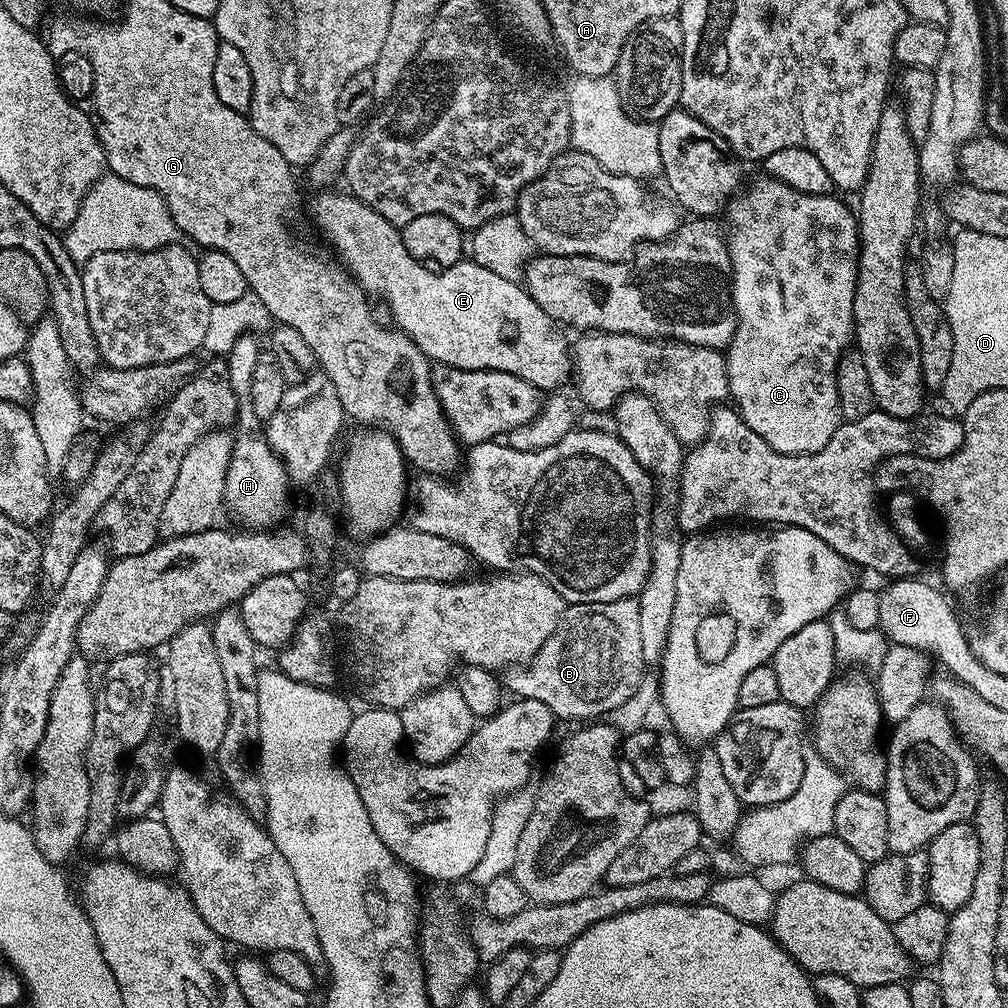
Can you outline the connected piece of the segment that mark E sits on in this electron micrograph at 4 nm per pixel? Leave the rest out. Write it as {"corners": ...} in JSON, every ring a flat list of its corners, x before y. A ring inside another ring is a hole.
{"corners":[[324,190,317,195,320,197,312,204,313,222,332,243,331,251,348,275,355,279,369,297,381,296,388,303,396,319,393,320,395,327,405,332,428,355,429,360,446,368,514,374,544,394,563,389,560,387,567,380,569,383,573,375,569,341,564,341,560,333,563,331,555,320,548,317,546,310,534,302,527,288,516,280,502,278,502,274,494,274,494,270,486,270,486,266,478,266,471,258,461,258,457,264,443,270,425,266,408,253,397,225,379,216,355,196,336,191]]}

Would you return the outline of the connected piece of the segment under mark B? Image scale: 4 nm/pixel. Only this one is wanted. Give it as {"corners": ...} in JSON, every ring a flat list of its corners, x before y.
{"corners":[[629,598,626,600,615,600,614,602,594,602,593,604,573,604,565,607,564,617,560,619,560,625,554,630,554,634,550,638,546,638,546,642,542,646,542,650,538,650,538,654,533,660,528,661,527,664,517,667,515,670,509,671,508,686,506,688,513,692,513,697,523,698,525,700,537,700,542,702,552,711,553,717,564,720,580,720,576,722,586,722,595,718,605,717,611,714,614,709,622,705,623,702,632,697,644,679,643,665,639,659,639,632,638,632,638,618,640,617,640,602,639,599]]}

